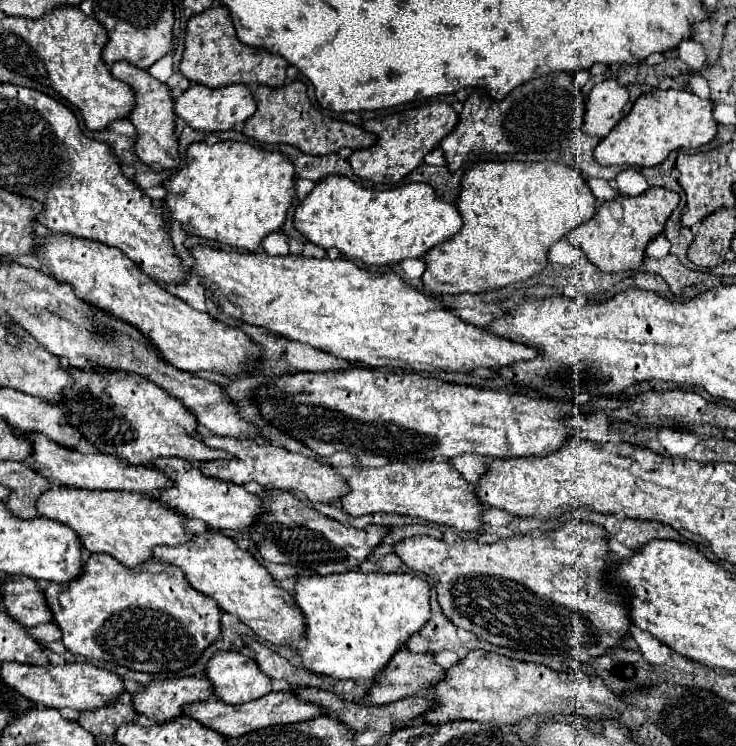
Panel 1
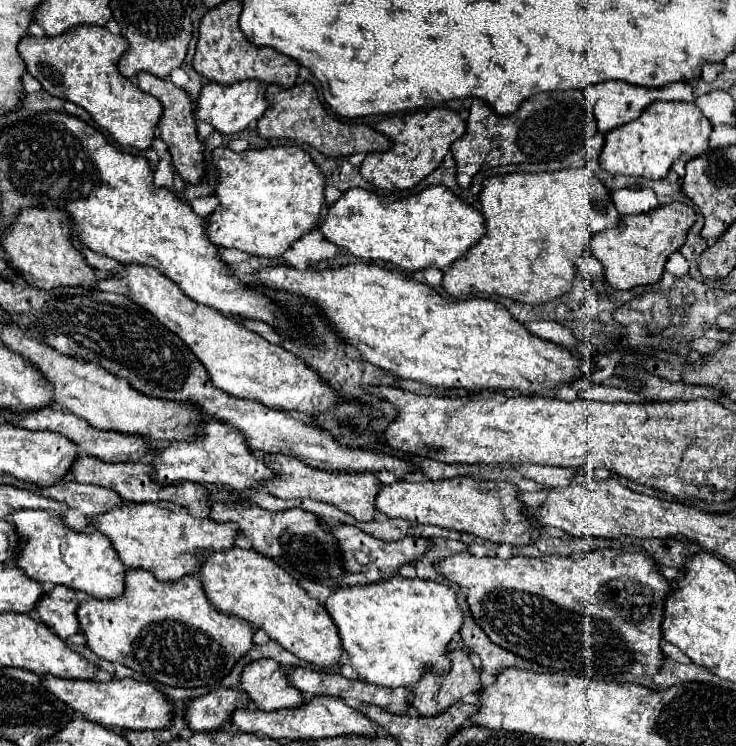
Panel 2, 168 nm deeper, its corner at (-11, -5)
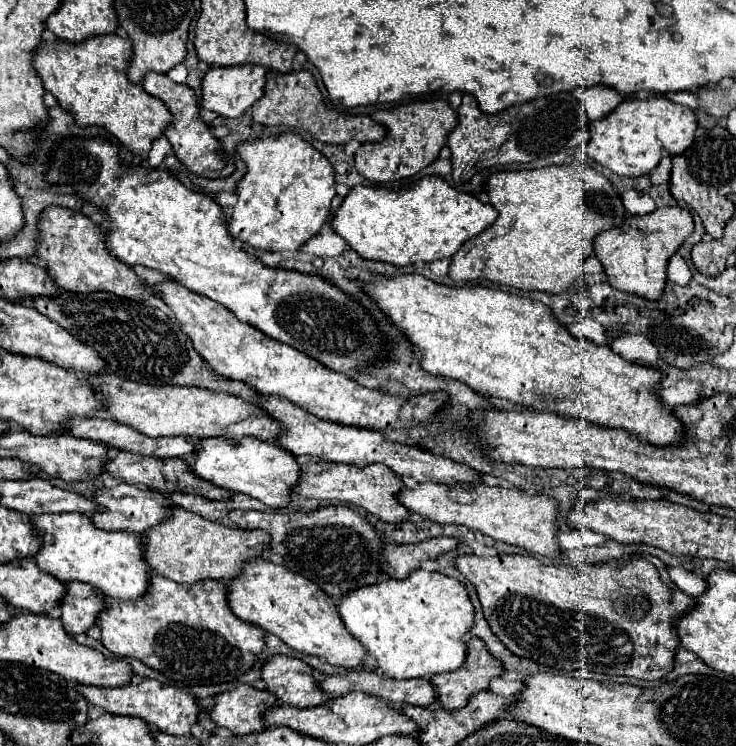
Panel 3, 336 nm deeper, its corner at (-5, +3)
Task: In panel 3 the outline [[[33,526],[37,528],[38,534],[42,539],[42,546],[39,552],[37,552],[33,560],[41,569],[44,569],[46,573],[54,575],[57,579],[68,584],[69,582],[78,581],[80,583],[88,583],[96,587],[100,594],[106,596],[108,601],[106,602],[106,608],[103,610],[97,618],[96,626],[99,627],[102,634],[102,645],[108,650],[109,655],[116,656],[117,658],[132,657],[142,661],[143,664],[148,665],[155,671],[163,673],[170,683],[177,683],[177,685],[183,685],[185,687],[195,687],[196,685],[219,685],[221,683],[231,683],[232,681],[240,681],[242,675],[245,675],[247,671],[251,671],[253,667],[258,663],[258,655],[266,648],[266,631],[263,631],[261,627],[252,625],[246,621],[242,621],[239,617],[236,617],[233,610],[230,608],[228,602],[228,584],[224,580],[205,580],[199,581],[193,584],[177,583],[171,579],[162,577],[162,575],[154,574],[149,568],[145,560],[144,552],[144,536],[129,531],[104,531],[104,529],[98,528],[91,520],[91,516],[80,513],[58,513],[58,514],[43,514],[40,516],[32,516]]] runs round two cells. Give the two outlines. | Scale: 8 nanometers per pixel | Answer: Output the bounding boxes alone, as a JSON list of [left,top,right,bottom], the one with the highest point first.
[[32,513,153,601],[96,573,266,689]]

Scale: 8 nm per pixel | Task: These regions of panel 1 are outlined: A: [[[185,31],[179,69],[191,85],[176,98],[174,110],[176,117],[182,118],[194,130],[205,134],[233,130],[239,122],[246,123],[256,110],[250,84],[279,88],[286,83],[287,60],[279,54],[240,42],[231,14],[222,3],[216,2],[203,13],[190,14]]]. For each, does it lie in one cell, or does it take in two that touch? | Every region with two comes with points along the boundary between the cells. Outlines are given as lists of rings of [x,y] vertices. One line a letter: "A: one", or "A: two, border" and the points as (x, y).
A: two, border (191, 83), (201, 83), (212, 88), (240, 82), (248, 85)

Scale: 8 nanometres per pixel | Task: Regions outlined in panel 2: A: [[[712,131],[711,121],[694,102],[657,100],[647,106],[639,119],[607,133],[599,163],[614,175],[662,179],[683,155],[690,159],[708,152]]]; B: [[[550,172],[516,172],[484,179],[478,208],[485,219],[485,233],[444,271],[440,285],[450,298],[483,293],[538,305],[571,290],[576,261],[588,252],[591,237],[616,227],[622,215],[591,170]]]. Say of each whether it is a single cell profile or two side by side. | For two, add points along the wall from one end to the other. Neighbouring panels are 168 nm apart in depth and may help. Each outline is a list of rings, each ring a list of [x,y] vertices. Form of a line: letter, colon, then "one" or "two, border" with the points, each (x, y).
A: one
B: one

